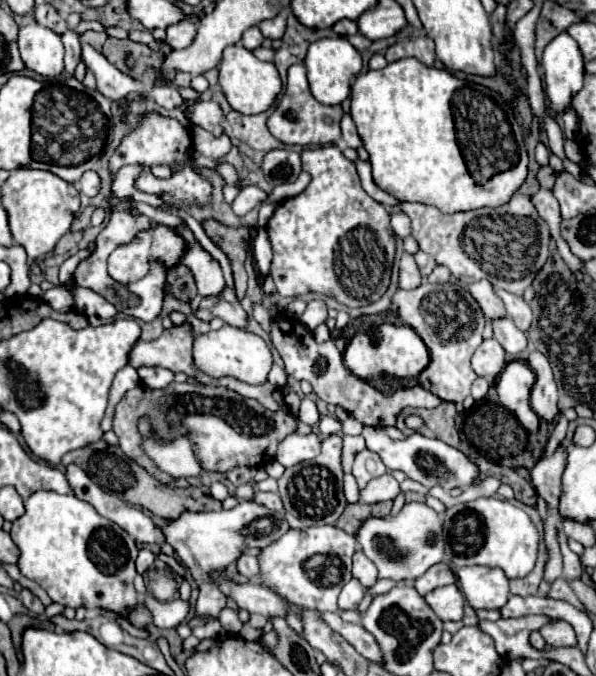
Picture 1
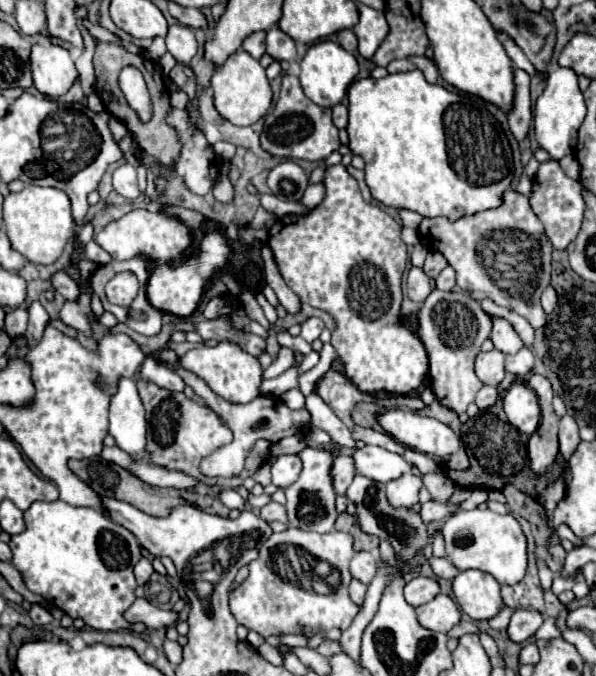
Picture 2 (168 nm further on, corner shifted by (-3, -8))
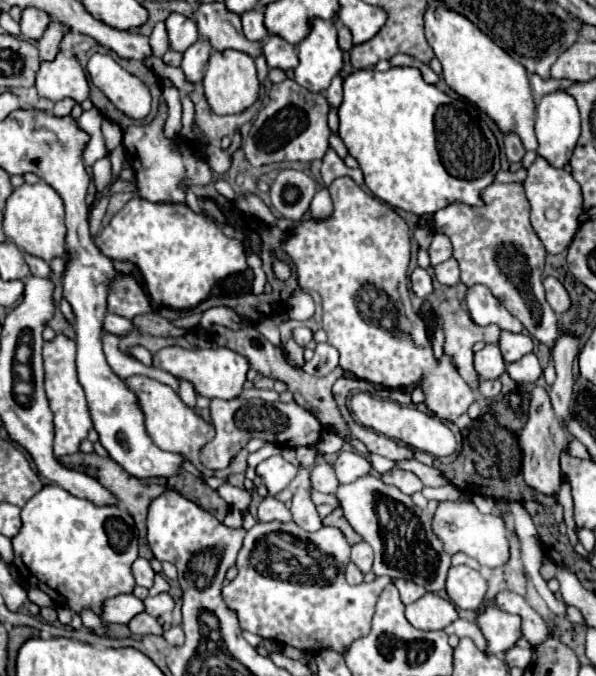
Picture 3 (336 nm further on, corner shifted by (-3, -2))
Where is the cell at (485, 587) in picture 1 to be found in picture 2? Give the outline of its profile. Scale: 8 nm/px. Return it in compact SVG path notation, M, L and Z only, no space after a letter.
M480 569L458 573L452 589L462 611L472 619L492 619L504 609L500 583Z

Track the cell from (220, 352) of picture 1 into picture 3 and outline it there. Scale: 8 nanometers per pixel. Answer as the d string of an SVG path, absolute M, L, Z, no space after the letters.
M164 347L154 355L152 367L168 371L176 379L190 381L194 385L194 391L202 397L208 397L208 399L216 399L216 397L218 399L234 399L234 397L238 397L242 391L242 385L246 381L246 373L250 369L248 361L242 355L238 355L226 347L218 347L218 349Z

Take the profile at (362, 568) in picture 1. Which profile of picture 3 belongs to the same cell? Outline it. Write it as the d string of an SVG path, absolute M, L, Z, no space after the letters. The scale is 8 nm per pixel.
M360 541L356 545L352 545L352 561L356 563L356 567L362 571L362 573L370 573L372 569L372 547L366 543L366 541Z

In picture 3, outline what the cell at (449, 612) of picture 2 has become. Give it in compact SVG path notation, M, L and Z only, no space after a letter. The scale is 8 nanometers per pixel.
M426 593L418 601L406 605L406 619L420 631L438 631L458 619L456 607L440 595Z

